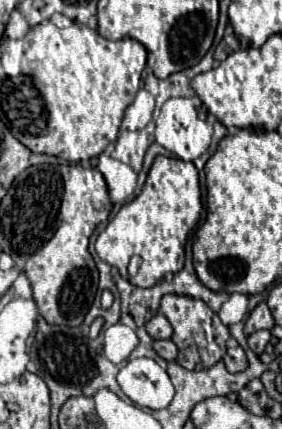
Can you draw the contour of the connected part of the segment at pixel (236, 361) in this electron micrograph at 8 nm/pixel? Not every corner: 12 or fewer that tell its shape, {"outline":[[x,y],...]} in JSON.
{"outline":[[242,347],[228,349],[224,365],[228,371],[248,367]]}

